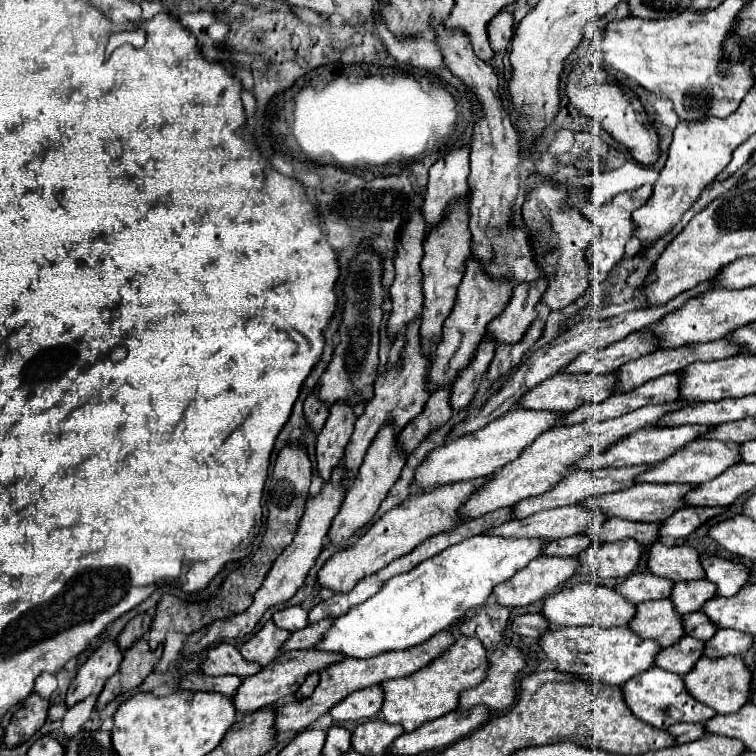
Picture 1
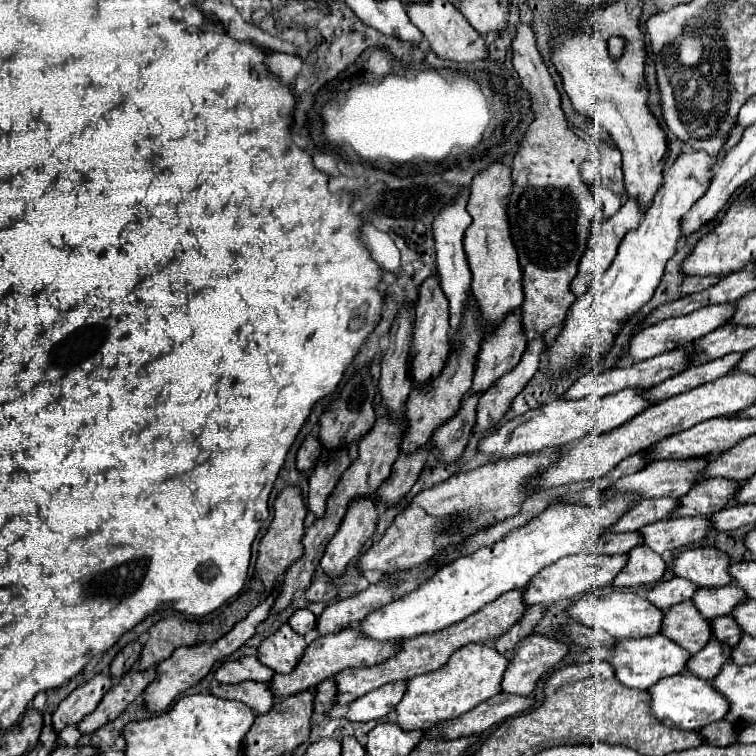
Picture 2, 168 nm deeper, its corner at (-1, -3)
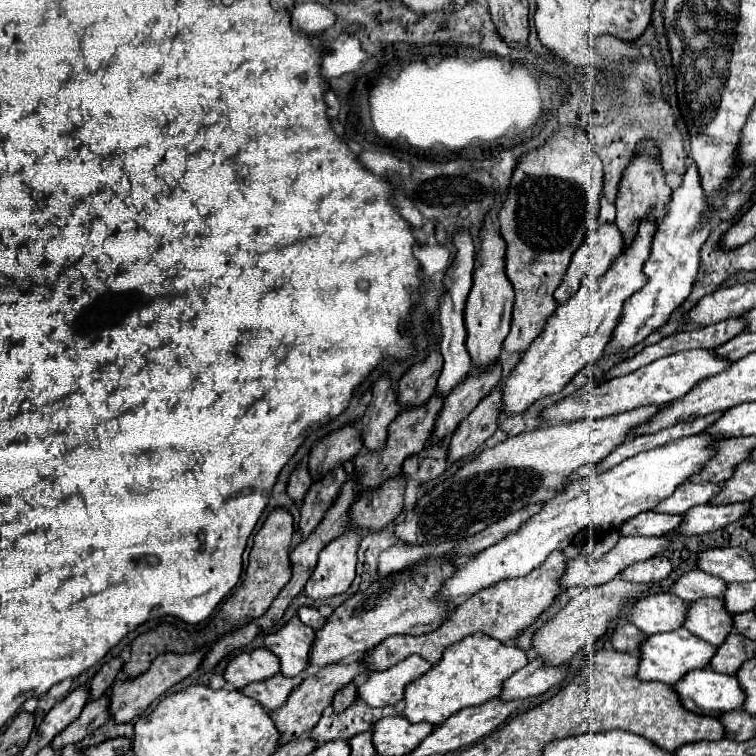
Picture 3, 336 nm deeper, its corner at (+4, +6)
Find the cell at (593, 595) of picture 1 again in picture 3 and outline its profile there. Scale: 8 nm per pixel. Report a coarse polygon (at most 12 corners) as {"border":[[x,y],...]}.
{"border":[[670,593],[638,597],[628,623],[644,635],[684,623],[686,603]]}

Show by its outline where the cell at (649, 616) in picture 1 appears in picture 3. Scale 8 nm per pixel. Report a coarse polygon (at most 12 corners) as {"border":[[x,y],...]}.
{"border":[[718,597],[696,599],[684,629],[716,647],[732,631]]}

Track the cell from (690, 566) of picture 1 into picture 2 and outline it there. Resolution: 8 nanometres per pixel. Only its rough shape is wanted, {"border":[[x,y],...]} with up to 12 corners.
{"border":[[717,548],[681,552],[673,570],[695,584],[733,584]]}

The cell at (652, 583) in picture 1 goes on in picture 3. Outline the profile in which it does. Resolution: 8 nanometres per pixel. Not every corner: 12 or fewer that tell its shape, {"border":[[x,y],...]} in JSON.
{"border":[[700,569],[680,575],[670,593],[692,603],[720,597],[726,583]]}

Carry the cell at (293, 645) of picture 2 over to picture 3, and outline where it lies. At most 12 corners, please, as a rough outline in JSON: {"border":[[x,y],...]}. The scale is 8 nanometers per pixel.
{"border":[[292,617],[264,647],[294,677],[308,667],[314,631]]}

